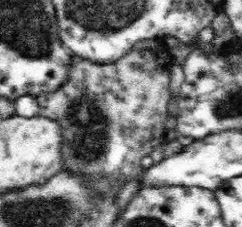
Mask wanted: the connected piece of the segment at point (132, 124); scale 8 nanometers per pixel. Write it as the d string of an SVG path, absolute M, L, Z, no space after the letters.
M161 39L146 40L136 44L129 54L113 64L95 64L74 57L71 81L67 88L56 93L39 94L39 114L57 118L65 126L63 162L65 168L83 174L113 174L121 182L131 179L140 172L141 159L149 155L153 147L165 139L165 121L168 117L168 83L171 56Z

